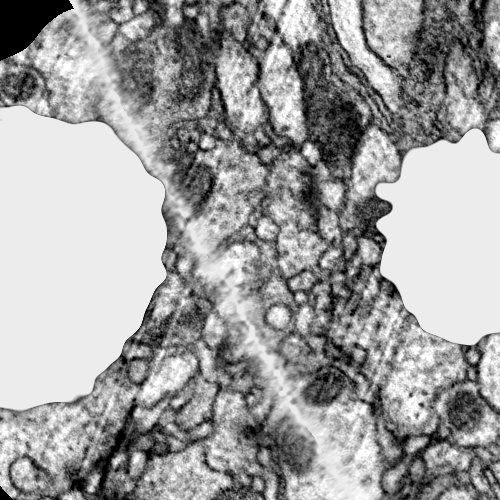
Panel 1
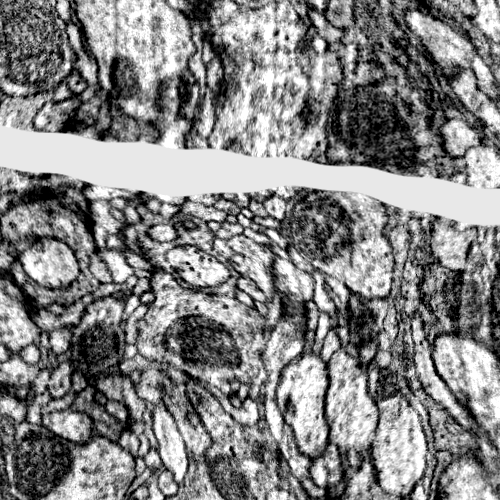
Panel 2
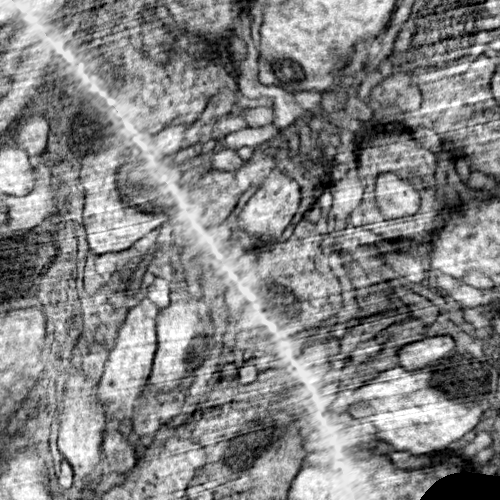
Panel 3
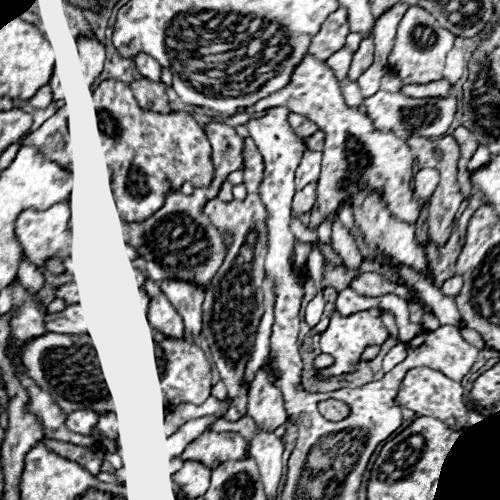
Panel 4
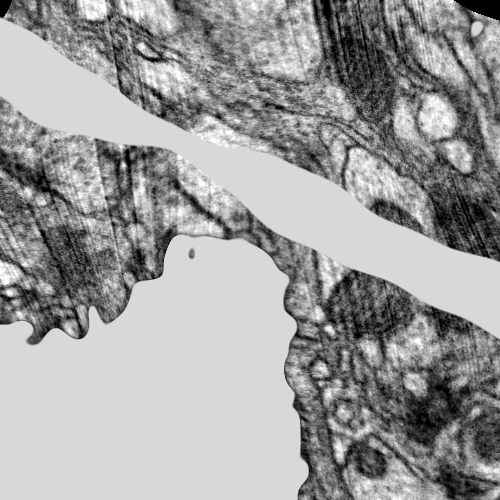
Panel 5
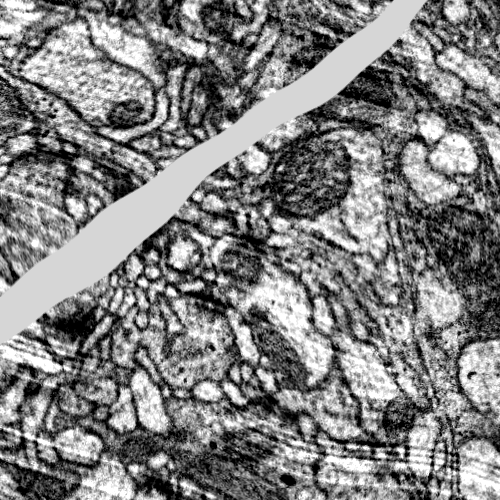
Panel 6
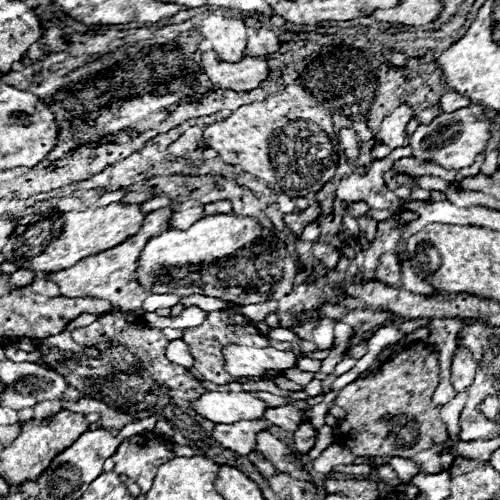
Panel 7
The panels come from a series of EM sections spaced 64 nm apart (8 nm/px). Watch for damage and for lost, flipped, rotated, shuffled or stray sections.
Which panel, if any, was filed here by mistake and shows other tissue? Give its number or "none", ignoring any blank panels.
4

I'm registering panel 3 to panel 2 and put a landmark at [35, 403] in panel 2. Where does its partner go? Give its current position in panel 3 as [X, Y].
[455, 326]

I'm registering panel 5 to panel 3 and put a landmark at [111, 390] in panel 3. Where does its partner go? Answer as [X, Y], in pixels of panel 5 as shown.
[202, 125]

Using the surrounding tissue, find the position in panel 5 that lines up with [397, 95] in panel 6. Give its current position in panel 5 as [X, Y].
[487, 201]

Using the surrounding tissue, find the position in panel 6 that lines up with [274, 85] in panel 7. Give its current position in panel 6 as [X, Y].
[385, 144]

